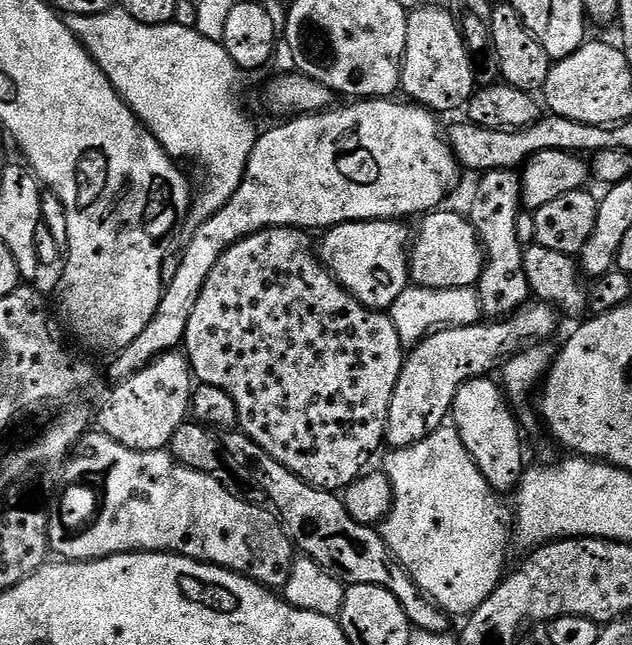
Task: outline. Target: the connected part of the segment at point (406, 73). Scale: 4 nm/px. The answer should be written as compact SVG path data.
M413 11L408 18L404 67L400 69L402 92L408 95L405 97L409 101L429 110L441 108L448 112L451 108L463 109L478 88L464 36L450 17L420 11Z

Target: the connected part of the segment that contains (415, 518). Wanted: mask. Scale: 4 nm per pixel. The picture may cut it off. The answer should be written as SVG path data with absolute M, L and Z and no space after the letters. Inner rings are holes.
M441 426L425 440L409 448L387 453L386 475L392 483L392 509L378 531L386 546L421 592L449 617L467 617L494 594L506 575L508 564L508 520L504 517L501 497L486 482L470 458L455 427Z

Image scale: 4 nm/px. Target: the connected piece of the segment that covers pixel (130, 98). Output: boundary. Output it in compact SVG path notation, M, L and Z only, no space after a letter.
M120 6L100 16L69 15L66 23L90 53L93 62L103 70L104 77L112 83L112 89L120 95L145 129L155 136L164 151L173 158L185 156L188 160L197 160L204 167L208 175L208 202L204 208L193 207L186 224L189 233L196 232L238 190L258 139L258 132L252 129L240 105L241 68L232 61L223 43L208 40L195 27L188 25L187 28L181 22L144 24Z

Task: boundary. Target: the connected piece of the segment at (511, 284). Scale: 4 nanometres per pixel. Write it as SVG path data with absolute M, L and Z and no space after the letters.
M511 168L485 171L472 204L470 219L484 249L486 263L480 276L478 295L481 309L489 317L504 318L529 303L530 289L524 269L525 249L518 238L518 218L522 211L521 173Z

